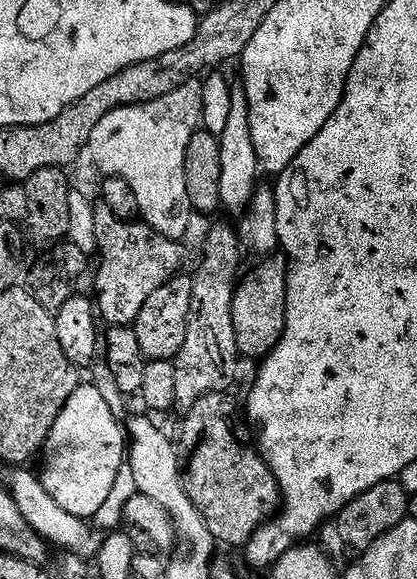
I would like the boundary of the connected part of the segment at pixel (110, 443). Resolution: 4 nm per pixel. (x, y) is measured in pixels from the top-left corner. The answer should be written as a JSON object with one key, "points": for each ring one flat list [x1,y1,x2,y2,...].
{"points":[[93,383,79,384,64,411,60,411,60,419,56,419,40,454,44,491,48,491,68,515,92,519,107,502,127,457,128,437,123,422]]}

